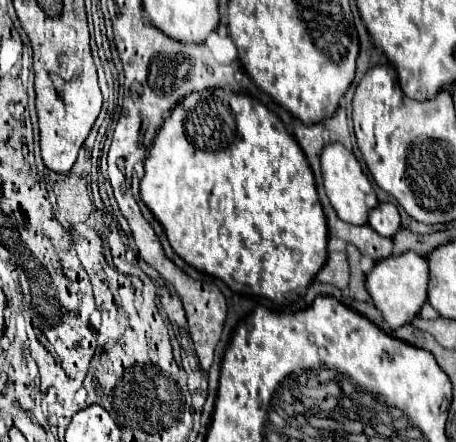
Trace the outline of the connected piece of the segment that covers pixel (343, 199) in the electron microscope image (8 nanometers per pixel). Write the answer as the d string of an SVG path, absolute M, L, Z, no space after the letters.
M330 143L322 151L320 167L322 167L326 195L334 207L334 211L338 213L338 217L346 223L352 223L352 225L364 225L368 221L368 211L372 207L376 207L378 201L376 201L376 193L374 193L368 177L362 173L358 159L340 143Z

